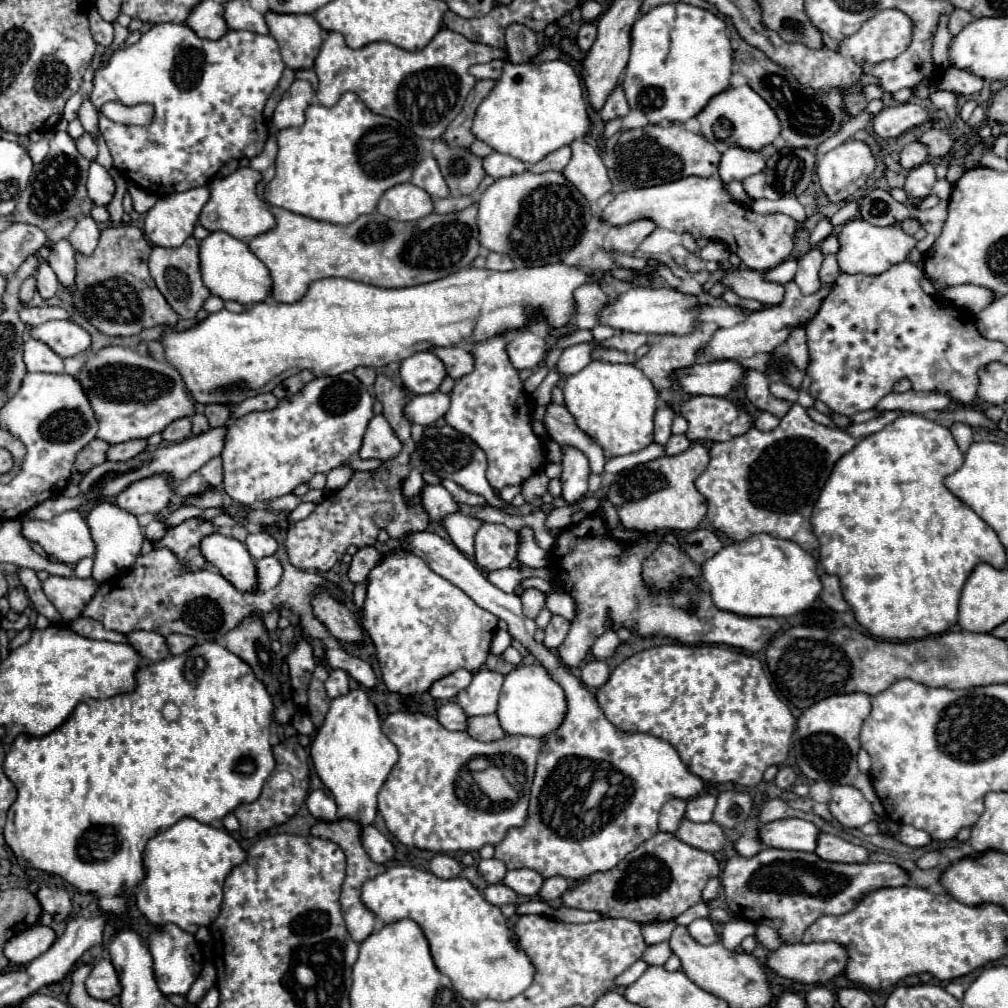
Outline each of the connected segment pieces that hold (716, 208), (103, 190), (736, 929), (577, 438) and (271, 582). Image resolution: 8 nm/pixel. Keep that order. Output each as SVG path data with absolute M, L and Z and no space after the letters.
M681 178L661 186L625 190L617 194L609 206L603 210L601 218L607 224L621 226L635 220L647 218L657 224L657 228L667 228L671 232L689 232L695 240L723 240L723 244L735 252L741 262L757 272L765 272L789 258L793 250L793 238L797 232L797 222L781 212L757 214L751 208L745 208L733 200L727 192L727 184L721 178Z
M91 162L89 178L87 178L87 196L97 206L107 206L113 198L113 192L115 192L115 184L113 184L113 178L109 176L109 172L101 164Z
M743 918L741 920L735 920L735 922L727 922L727 926L723 926L723 930L721 930L721 944L727 950L735 952L735 950L739 950L741 940L745 936L753 934L753 932L755 932L755 924L753 922L747 922Z
M549 404L547 414L545 414L545 424L547 424L549 436L559 446L571 446L571 448L581 450L591 464L591 472L593 474L603 472L603 464L607 460L607 456L603 454L603 448L575 424L575 418L569 414L565 406Z
M267 556L255 562L255 574L257 574L257 588L253 594L263 594L279 584L279 574L283 574L283 568L275 556Z

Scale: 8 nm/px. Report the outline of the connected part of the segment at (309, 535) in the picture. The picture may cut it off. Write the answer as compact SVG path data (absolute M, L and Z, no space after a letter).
M377 376L375 396L383 402L383 416L389 420L391 428L405 444L403 452L397 458L383 462L383 468L373 474L357 472L343 490L329 494L321 504L317 504L315 512L309 518L297 522L295 526L291 526L291 530L287 530L289 562L299 570L317 570L325 574L343 558L349 546L373 546L377 542L379 530L383 528L389 532L391 538L403 542L413 532L423 532L429 524L429 516L421 506L421 496L417 496L415 504L409 506L401 492L403 480L411 470L409 458L415 452L415 444L411 440L411 422L403 418L403 406L409 398L405 390L401 386L395 386L387 376Z

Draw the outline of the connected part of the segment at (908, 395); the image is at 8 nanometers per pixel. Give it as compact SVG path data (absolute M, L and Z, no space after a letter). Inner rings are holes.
M889 392L887 396L883 396L879 400L879 404L875 406L875 410L879 414L889 412L889 410L901 410L901 412L919 412L919 414L927 414L927 412L937 412L937 410L945 410L949 406L949 398L943 394L927 394L927 392Z

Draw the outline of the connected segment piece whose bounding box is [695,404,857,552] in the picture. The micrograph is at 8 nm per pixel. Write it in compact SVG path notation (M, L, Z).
M793 404L775 430L761 432L753 426L743 436L715 442L709 466L695 480L695 488L707 500L705 520L733 542L765 532L815 552L819 542L811 530L811 510L835 462L855 444L857 440L845 430L813 422L799 404Z

